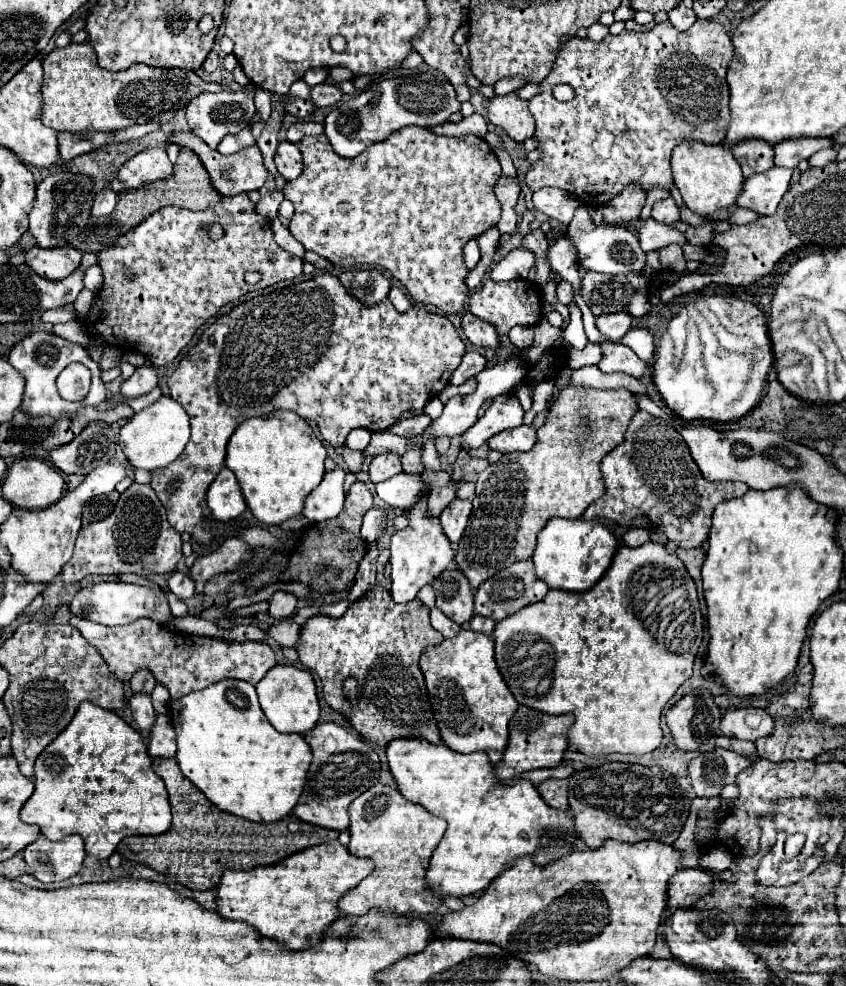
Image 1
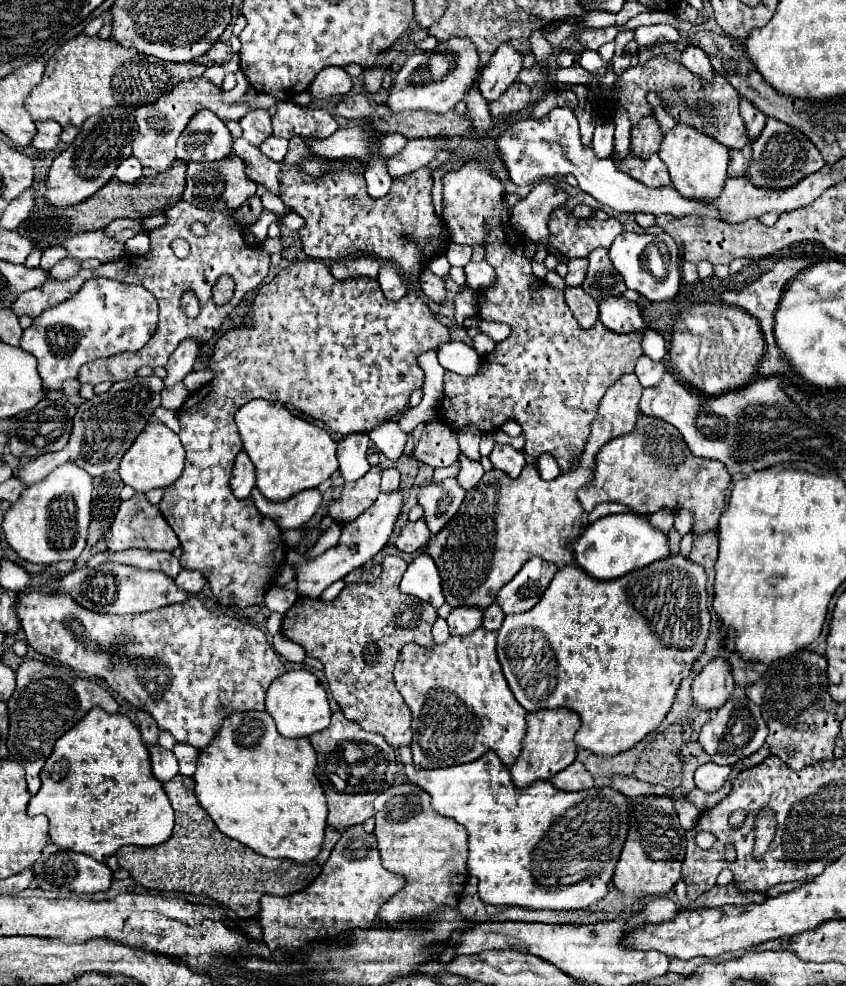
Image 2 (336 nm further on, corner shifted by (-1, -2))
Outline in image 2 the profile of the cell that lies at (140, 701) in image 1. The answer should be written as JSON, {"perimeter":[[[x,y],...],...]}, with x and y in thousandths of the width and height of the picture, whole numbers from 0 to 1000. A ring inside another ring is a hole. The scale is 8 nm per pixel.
{"perimeter":[[[187,754],[175,758],[175,762],[177,762],[177,772],[180,772],[180,784],[187,792],[194,794],[194,792],[203,790],[210,784],[210,772],[208,772],[203,762],[194,760]]]}

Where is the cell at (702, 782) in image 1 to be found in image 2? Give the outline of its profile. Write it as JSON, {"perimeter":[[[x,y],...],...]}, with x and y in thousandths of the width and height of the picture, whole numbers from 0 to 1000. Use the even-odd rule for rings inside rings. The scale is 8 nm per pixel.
{"perimeter":[[[835,774],[835,776],[827,776],[820,784],[820,792],[823,792],[823,798],[835,802],[835,804],[842,804],[842,802],[849,802],[853,800],[853,796],[858,794],[861,790],[861,784],[863,784],[863,778],[861,776],[846,776],[846,774]]]}

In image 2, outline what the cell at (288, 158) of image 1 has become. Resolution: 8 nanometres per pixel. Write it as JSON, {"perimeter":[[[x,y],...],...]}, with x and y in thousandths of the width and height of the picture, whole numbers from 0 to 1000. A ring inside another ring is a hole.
{"perimeter":[[[319,139],[319,141],[314,141],[314,143],[310,145],[307,153],[310,153],[317,161],[322,161],[322,163],[329,163],[329,165],[331,165],[331,163],[336,161],[338,153],[340,153],[340,141]]]}

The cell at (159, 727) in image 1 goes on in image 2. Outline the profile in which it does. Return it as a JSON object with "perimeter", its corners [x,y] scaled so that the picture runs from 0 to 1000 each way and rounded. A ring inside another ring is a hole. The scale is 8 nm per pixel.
{"perimeter":[[[208,754],[206,756],[206,766],[213,774],[213,786],[227,788],[229,780],[232,780],[232,768],[234,768],[234,760],[222,756],[222,754]]]}

